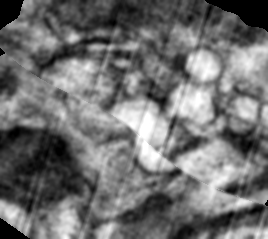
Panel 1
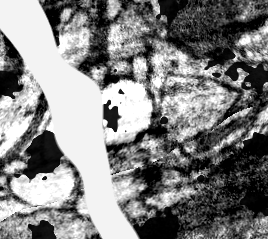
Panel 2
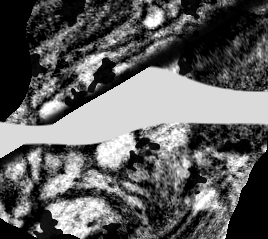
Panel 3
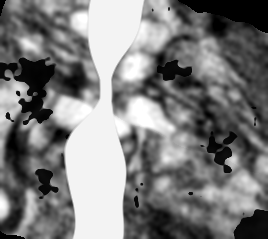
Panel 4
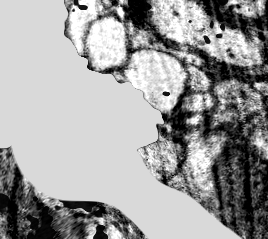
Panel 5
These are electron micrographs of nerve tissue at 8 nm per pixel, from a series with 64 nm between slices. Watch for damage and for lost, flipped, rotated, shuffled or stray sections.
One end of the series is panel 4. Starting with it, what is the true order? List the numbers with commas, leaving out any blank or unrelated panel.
4, 5, 2, 1, 3

